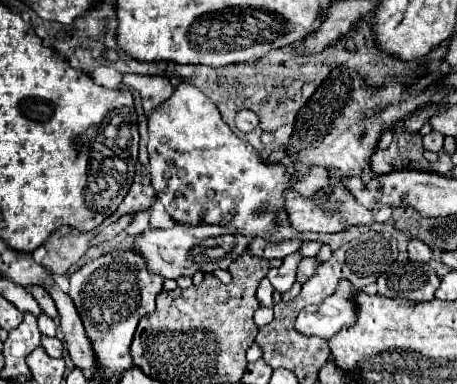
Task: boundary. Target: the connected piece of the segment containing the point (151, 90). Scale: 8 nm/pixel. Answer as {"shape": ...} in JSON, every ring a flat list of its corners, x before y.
{"shape":[[125,74,123,84,129,88,137,88,143,100,143,110,149,114,151,110,157,110,165,100,173,94,173,84,169,78,163,76,143,76,143,74]]}

